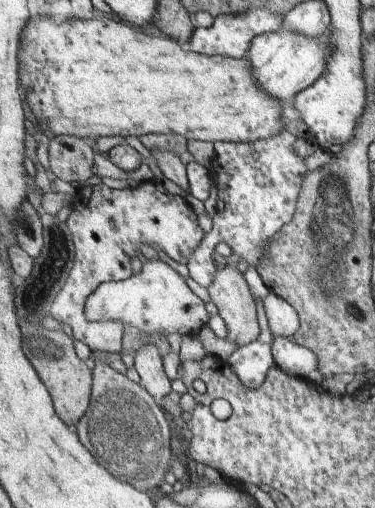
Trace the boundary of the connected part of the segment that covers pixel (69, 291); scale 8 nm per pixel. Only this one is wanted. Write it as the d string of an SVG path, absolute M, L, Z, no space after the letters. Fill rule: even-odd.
M159 179L144 181L135 188L113 189L99 180L93 180L88 186L83 186L85 194L84 202L77 202L66 220L66 227L74 242L74 265L69 271L69 276L61 290L55 295L50 310L50 316L63 324L71 326L71 332L77 340L81 340L89 346L91 351L102 350L107 352L119 352L122 350L123 326L122 325L96 325L87 320L84 306L87 297L102 283L118 283L133 276L131 260L141 251L143 244L151 246L156 251L163 250L169 258L187 264L190 254L193 254L203 238L204 230L199 226L198 216L188 205L185 198L173 195L163 187Z

